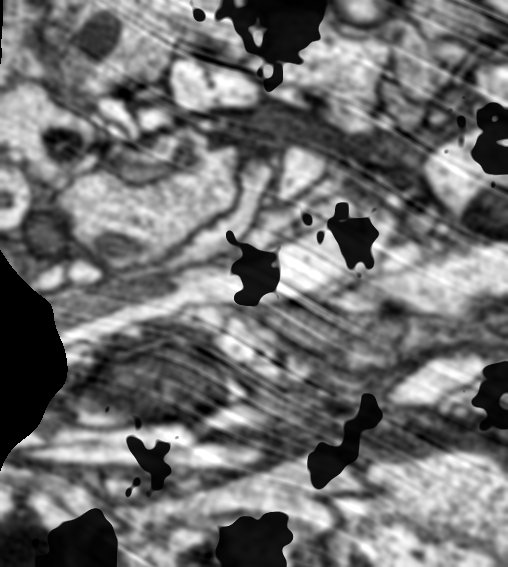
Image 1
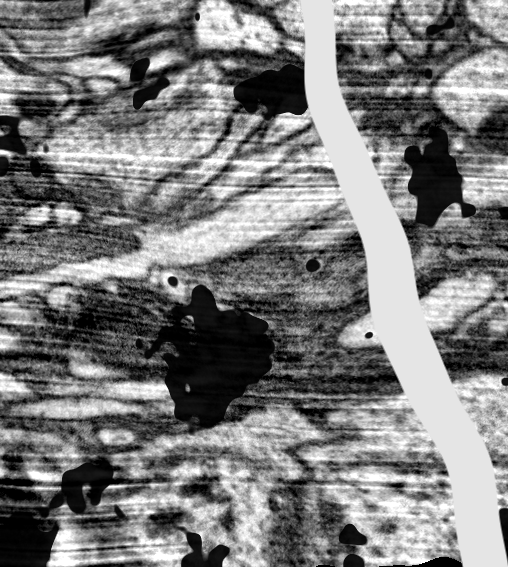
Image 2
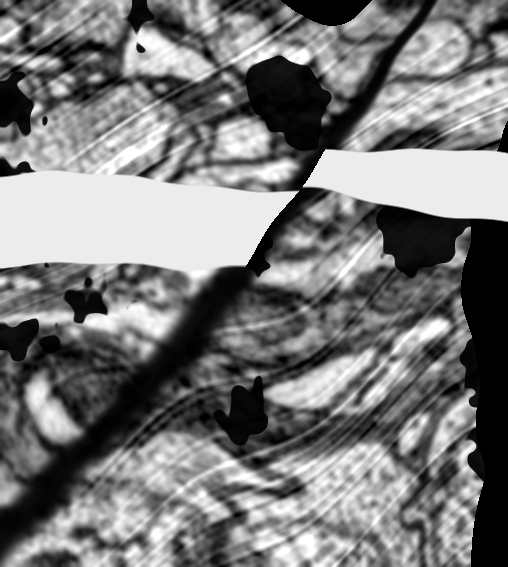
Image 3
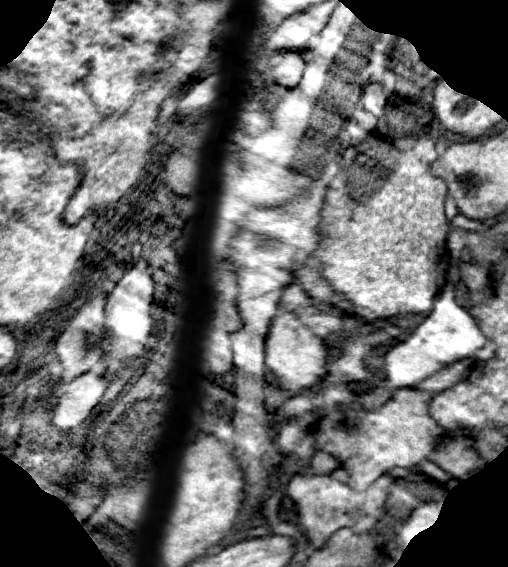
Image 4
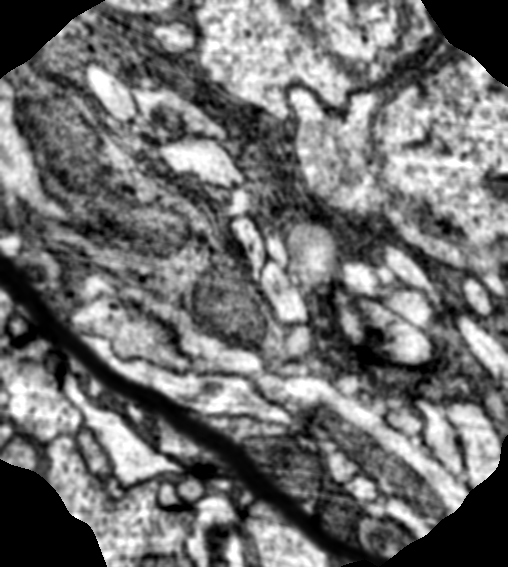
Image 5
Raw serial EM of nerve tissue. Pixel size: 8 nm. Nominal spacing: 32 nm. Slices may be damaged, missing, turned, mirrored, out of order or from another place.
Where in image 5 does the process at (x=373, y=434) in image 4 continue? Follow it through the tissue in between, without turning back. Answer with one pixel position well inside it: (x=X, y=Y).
(x=32, y=372)

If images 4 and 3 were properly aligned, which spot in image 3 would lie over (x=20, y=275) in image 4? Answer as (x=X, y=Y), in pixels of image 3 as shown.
(x=357, y=486)

